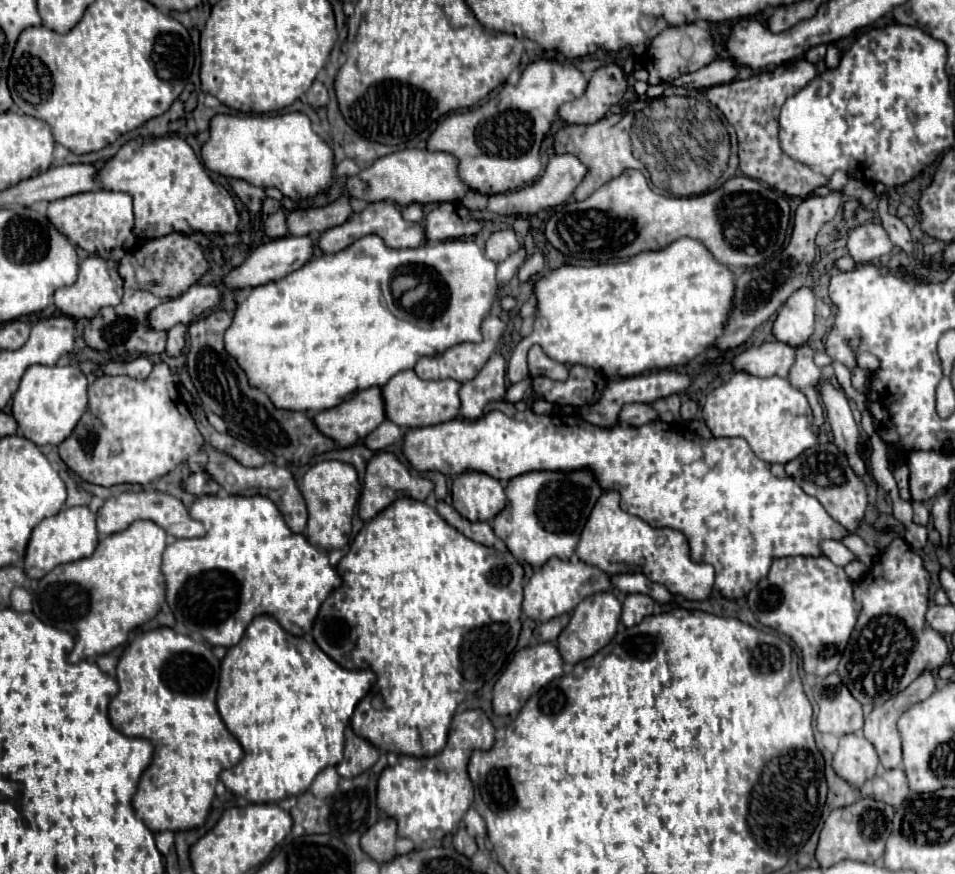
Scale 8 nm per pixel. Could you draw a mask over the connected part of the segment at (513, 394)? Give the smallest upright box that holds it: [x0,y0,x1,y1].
[506,374,532,402]

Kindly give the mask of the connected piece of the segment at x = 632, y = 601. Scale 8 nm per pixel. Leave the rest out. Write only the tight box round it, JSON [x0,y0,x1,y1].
[622,594,654,626]

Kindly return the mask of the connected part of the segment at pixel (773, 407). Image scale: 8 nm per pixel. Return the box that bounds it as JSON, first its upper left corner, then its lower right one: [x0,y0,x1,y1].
[702,372,816,464]

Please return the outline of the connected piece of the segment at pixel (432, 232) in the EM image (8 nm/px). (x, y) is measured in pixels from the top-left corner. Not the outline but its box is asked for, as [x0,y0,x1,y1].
[424,202,482,242]

